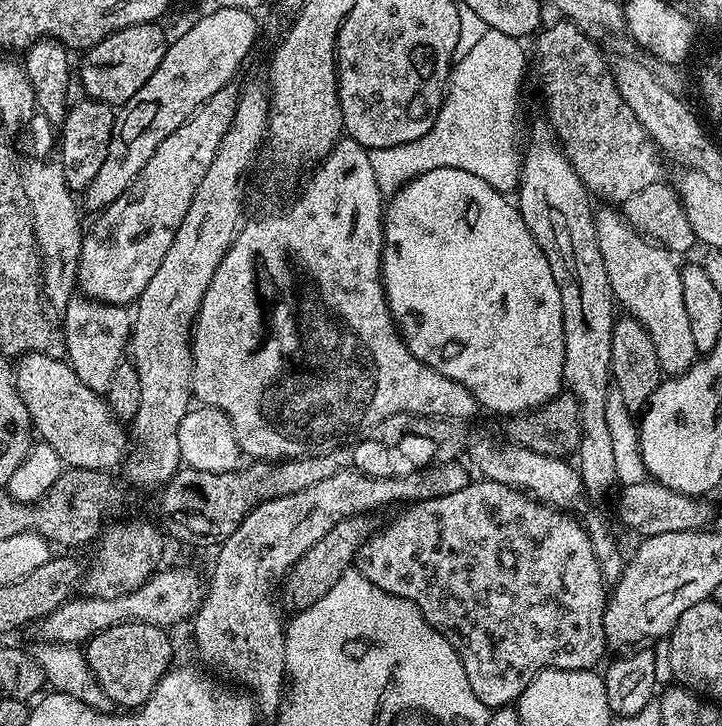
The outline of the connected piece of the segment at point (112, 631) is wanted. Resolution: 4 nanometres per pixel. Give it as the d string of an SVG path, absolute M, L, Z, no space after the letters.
M131 620L125 624L110 626L87 641L88 665L98 682L98 686L102 686L109 702L113 705L120 704L116 706L124 710L135 710L147 702L152 691L158 686L158 682L174 664L172 661L172 640L168 635L169 633L165 629L158 626L143 624L141 620Z

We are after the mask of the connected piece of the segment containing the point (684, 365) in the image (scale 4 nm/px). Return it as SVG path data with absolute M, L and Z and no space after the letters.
M600 206L594 212L596 218L596 237L598 250L604 259L606 274L610 278L610 290L615 303L624 307L627 315L633 316L638 323L650 334L650 342L654 344L654 354L658 356L660 371L665 377L681 376L685 370L695 364L698 353L694 346L694 337L690 335L690 321L686 314L686 306L682 303L682 280L680 278L681 265L675 264L673 253L667 248L651 241L646 236L632 229L632 225L624 219L615 207Z

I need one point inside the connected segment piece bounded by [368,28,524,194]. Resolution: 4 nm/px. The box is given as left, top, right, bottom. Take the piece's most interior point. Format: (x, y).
(475, 131)

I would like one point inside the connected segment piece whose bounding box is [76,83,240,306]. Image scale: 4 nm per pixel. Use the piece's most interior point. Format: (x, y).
(122, 251)

